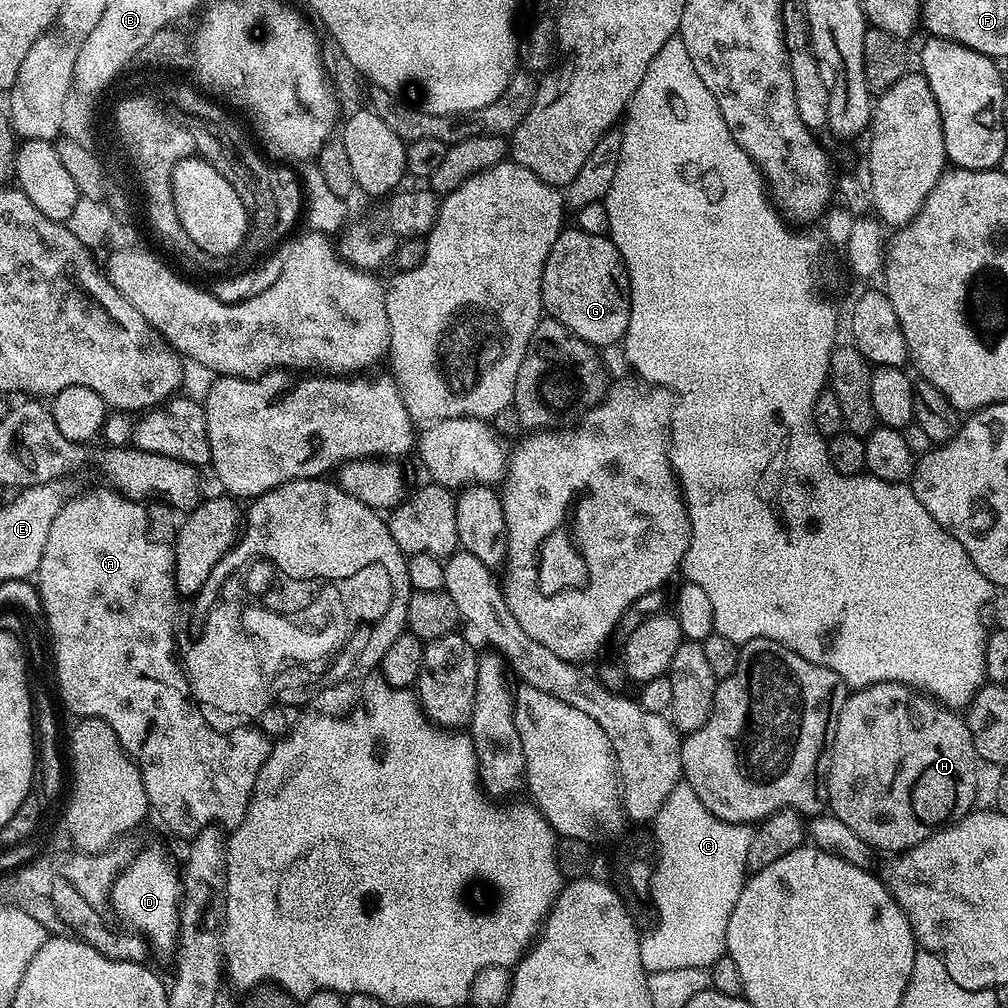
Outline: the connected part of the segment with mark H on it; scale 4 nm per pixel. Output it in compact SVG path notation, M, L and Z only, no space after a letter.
M893 680L881 684L871 684L865 688L849 691L847 698L844 699L842 714L838 714L832 751L828 756L828 808L831 815L842 818L842 822L846 822L846 826L850 826L850 830L854 830L854 834L858 834L858 838L862 838L871 848L877 849L881 853L907 852L908 849L918 846L918 842L930 838L941 828L960 820L973 811L975 804L972 803L976 800L976 787L980 784L980 768L982 769L982 764L974 750L974 738L970 738L968 721L959 711L910 687L909 684L895 684Z

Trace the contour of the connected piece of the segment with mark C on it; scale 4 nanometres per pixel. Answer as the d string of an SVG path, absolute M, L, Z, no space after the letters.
M683 782L677 784L657 816L660 817L663 859L658 865L659 876L656 876L656 900L659 901L659 907L655 915L661 925L652 940L641 939L642 966L647 973L686 967L711 969L712 963L725 955L728 947L726 926L730 922L730 914L734 914L734 902L738 902L738 894L742 894L744 881L750 872L748 851L753 829L746 824L719 820L714 813L706 810L706 806L702 806L692 787Z

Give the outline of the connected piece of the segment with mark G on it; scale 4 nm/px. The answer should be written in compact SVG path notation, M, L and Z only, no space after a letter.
M569 226L564 233L559 233L541 271L540 289L543 311L551 319L562 322L566 330L570 330L593 348L605 350L611 344L619 345L623 341L630 322L630 286L622 258L608 236L586 234L575 226Z

